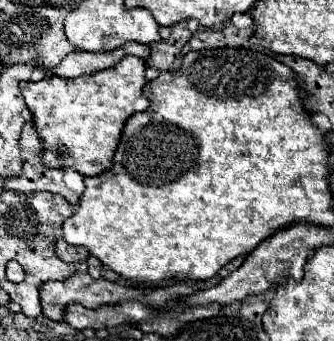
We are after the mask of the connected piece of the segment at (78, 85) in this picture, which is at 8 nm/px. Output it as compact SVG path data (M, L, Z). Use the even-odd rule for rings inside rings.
M124 56L114 68L74 80L50 76L40 82L22 82L22 96L42 140L42 162L50 168L74 168L82 176L98 176L110 168L124 122L148 108L148 98L142 94L144 68L146 62L140 58Z

